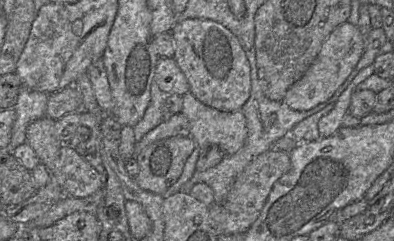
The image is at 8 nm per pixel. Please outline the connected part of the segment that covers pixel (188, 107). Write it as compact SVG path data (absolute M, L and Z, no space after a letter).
M190 92L183 95L181 113L190 124L190 137L197 147L217 145L225 153L236 153L247 138L246 119L241 111L221 112L204 105Z

